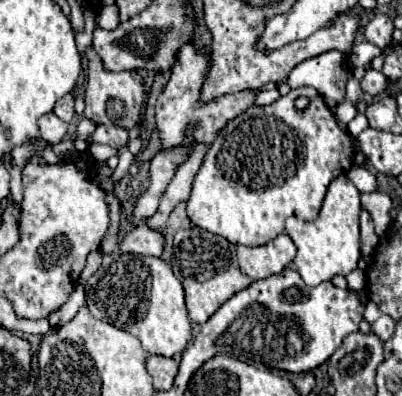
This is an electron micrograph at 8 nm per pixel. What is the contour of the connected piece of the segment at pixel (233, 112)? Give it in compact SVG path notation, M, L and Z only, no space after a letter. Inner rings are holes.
M184 43L178 49L178 59L176 59L176 65L172 67L170 81L166 83L164 91L160 93L160 97L156 101L156 129L158 129L158 135L160 135L162 151L184 145L186 143L186 131L188 131L190 125L194 125L196 129L194 129L188 145L196 147L196 145L204 143L204 145L210 147L214 143L216 135L222 131L222 127L228 121L232 121L234 117L238 117L240 113L244 113L248 107L254 105L258 89L244 89L244 91L238 91L238 93L232 93L232 95L218 95L212 101L202 103L200 101L202 85L204 85L204 79L210 71L210 65L212 65L212 61L204 53L202 47L198 47L194 43Z

